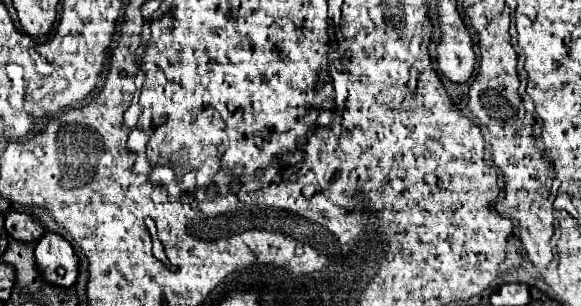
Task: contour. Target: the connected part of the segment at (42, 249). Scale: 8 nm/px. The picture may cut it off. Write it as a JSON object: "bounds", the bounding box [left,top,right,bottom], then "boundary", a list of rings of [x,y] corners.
{"bounds":[35,233,79,287],"boundary":[[[45,233],[35,247],[37,267],[47,283],[71,287],[79,277],[79,257],[59,233]]]}

